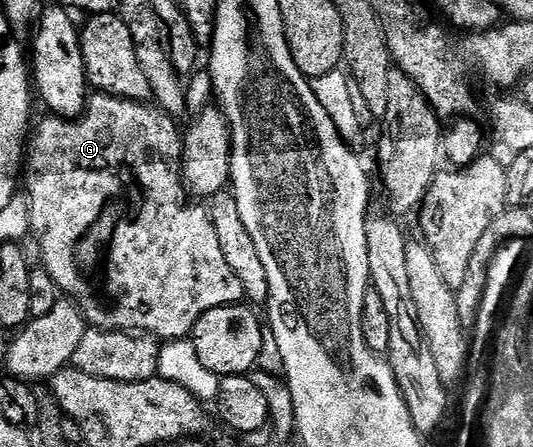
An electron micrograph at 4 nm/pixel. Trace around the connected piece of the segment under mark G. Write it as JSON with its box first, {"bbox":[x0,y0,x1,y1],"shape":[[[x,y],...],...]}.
{"bbox":[23,94,245,342],"shape":[[[93,94],[85,105],[84,116],[76,120],[63,120],[59,116],[50,115],[48,119],[38,128],[36,125],[27,144],[27,171],[23,180],[24,183],[29,183],[27,197],[32,231],[41,239],[40,263],[49,271],[51,278],[55,278],[62,293],[76,301],[92,327],[117,332],[136,330],[141,334],[152,334],[161,342],[184,340],[192,333],[195,322],[199,322],[199,318],[207,314],[207,310],[239,304],[245,300],[243,282],[239,282],[239,274],[235,274],[235,270],[227,266],[227,258],[223,258],[223,249],[219,246],[219,237],[215,235],[215,226],[208,207],[201,202],[189,204],[191,196],[179,167],[183,156],[183,132],[182,129],[177,129],[178,121],[174,117],[168,116],[149,102],[124,100],[122,96]]]}

